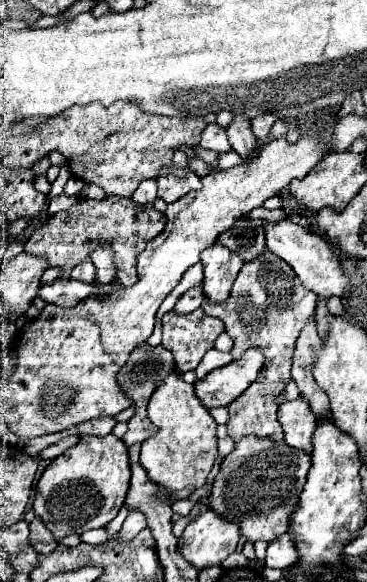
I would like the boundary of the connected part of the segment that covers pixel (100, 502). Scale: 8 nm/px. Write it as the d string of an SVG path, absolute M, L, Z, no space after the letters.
M114 434L82 436L80 442L54 460L38 480L34 514L42 518L52 536L64 538L106 526L124 506L130 486L130 458L126 444Z

